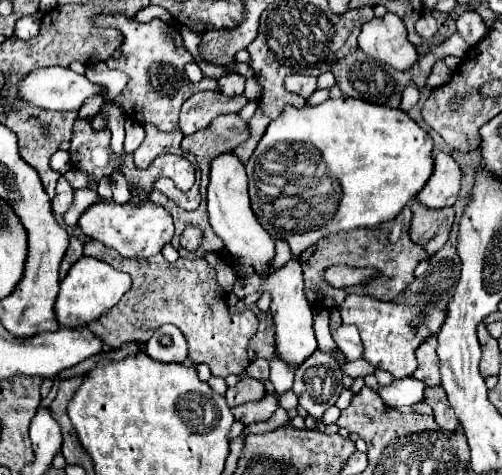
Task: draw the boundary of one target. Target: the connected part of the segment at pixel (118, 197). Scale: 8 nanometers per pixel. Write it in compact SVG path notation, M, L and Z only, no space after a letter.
M114 174L112 176L112 192L114 192L114 200L120 202L120 204L126 204L130 200L130 190L128 190L128 182L124 176L120 174Z

